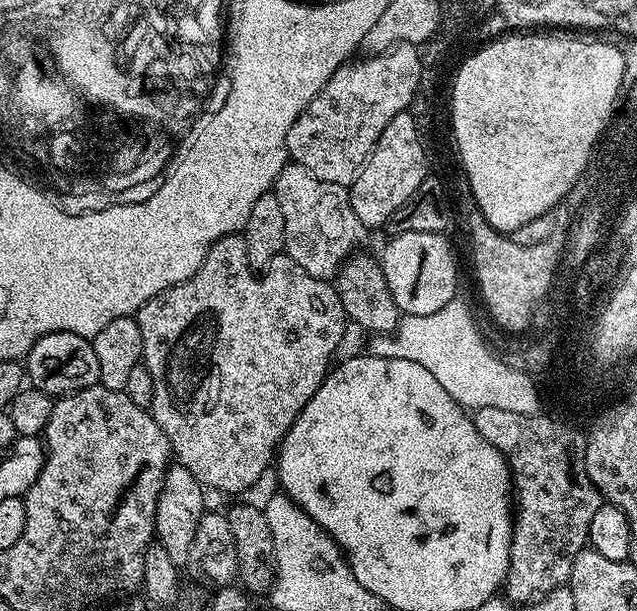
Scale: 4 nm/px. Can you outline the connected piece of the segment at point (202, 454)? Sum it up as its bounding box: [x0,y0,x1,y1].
[135,233,347,494]

